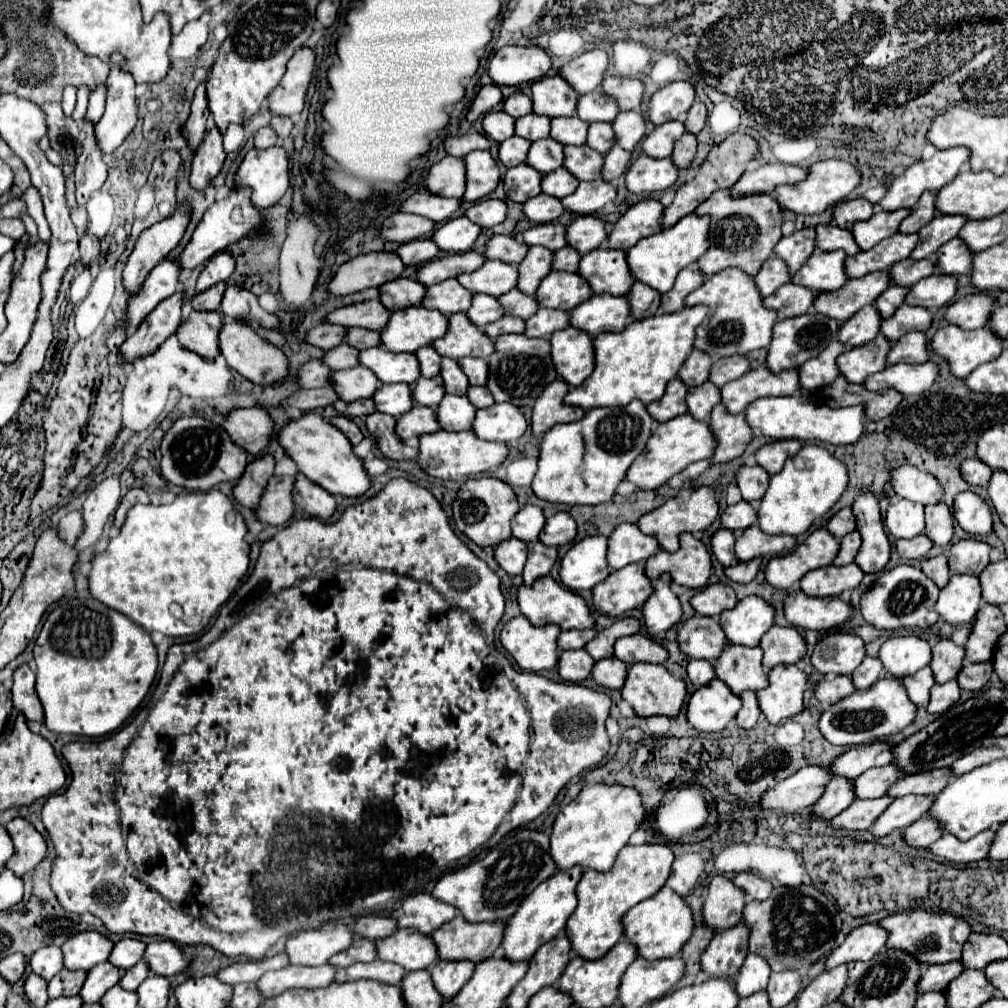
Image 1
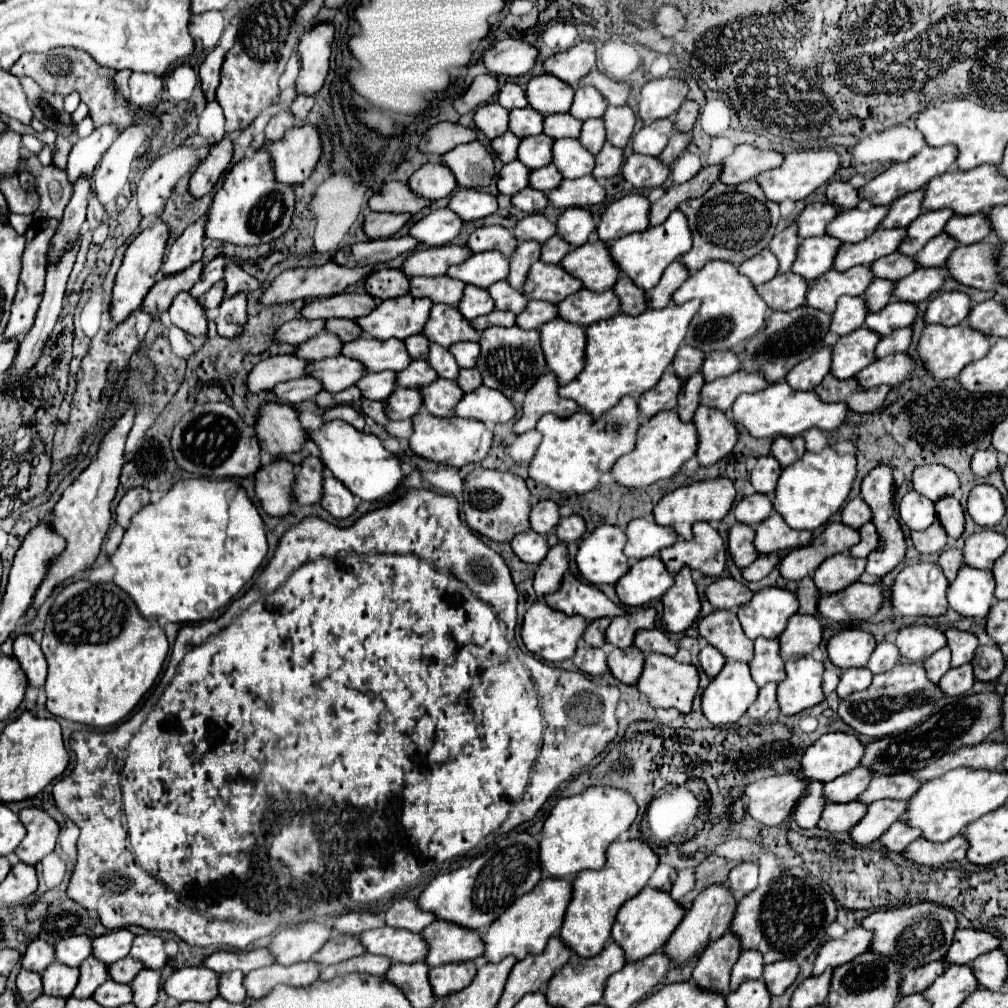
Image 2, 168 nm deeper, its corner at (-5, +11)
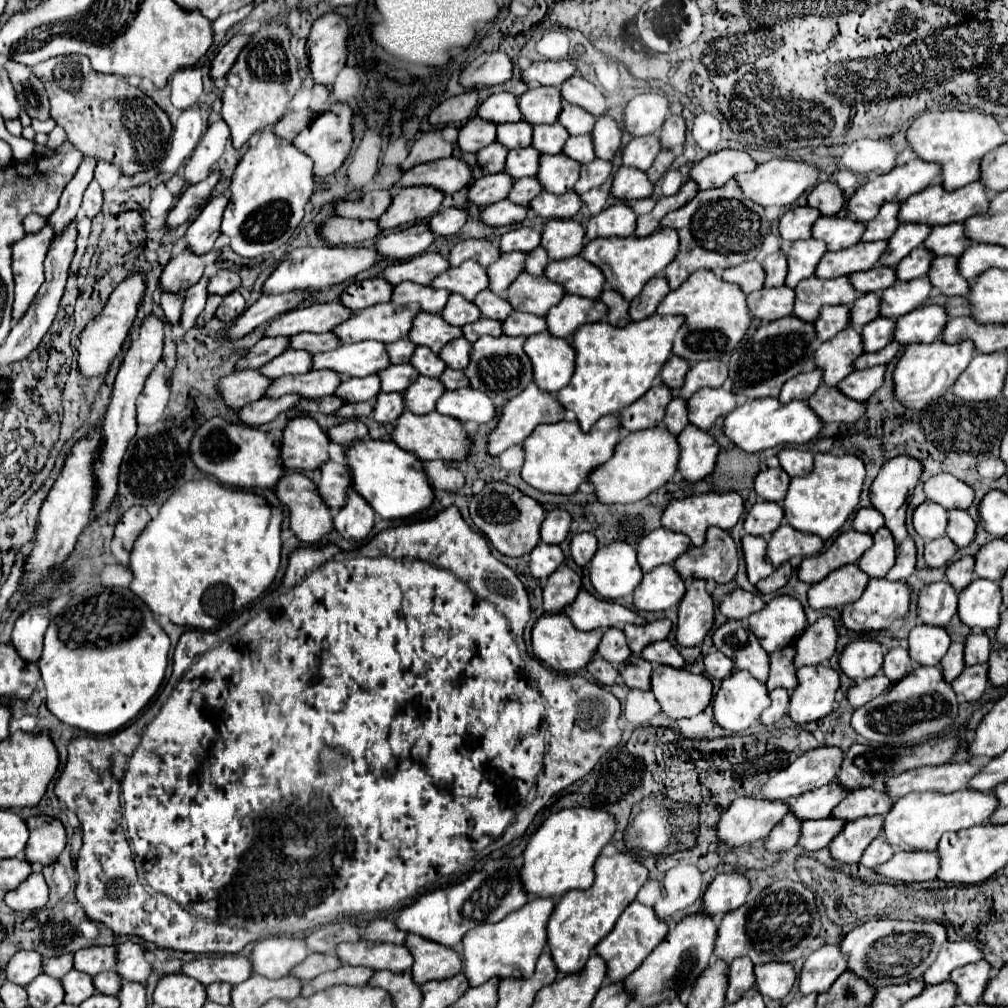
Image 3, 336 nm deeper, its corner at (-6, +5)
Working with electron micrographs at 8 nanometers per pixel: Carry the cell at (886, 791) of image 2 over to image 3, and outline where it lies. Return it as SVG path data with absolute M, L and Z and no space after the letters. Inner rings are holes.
M858 788L848 792L848 796L838 806L834 806L830 816L850 822L862 816L874 816L874 814L884 816L886 810L890 810L890 806L892 806L892 800L882 790Z

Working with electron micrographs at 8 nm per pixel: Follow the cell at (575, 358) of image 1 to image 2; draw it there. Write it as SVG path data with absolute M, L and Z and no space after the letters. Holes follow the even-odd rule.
M555 318L541 326L541 344L547 366L557 374L561 386L569 384L583 372L587 344L583 326Z

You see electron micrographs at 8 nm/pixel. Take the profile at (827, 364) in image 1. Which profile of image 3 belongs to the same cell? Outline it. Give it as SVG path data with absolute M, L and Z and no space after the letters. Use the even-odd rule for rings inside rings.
M818 368L804 372L804 374L798 374L782 386L778 400L782 404L788 404L790 400L804 400L806 402L810 398L810 394L814 394L814 390L820 386L820 382L822 382L822 374Z

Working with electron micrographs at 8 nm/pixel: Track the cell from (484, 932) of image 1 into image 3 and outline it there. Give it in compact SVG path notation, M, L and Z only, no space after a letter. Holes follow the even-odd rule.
M408 934L404 946L414 958L412 978L420 986L430 980L450 978L462 970L462 958L454 948L434 946L434 942L426 942L416 934Z

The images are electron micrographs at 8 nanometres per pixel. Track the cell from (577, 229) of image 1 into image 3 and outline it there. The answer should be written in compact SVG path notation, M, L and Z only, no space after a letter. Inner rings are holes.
M548 220L540 246L548 252L550 260L578 256L584 246L584 228L574 220Z

